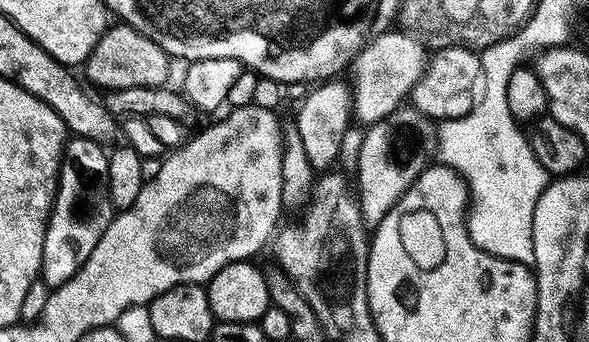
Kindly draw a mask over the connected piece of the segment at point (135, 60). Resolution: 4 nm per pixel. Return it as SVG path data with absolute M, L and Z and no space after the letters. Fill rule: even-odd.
M122 22L108 27L103 37L93 46L89 58L85 62L87 76L102 90L118 90L121 88L132 88L133 86L160 87L163 75L167 72L169 57L166 52L161 51L152 40L145 38L137 30L133 30L128 24Z

